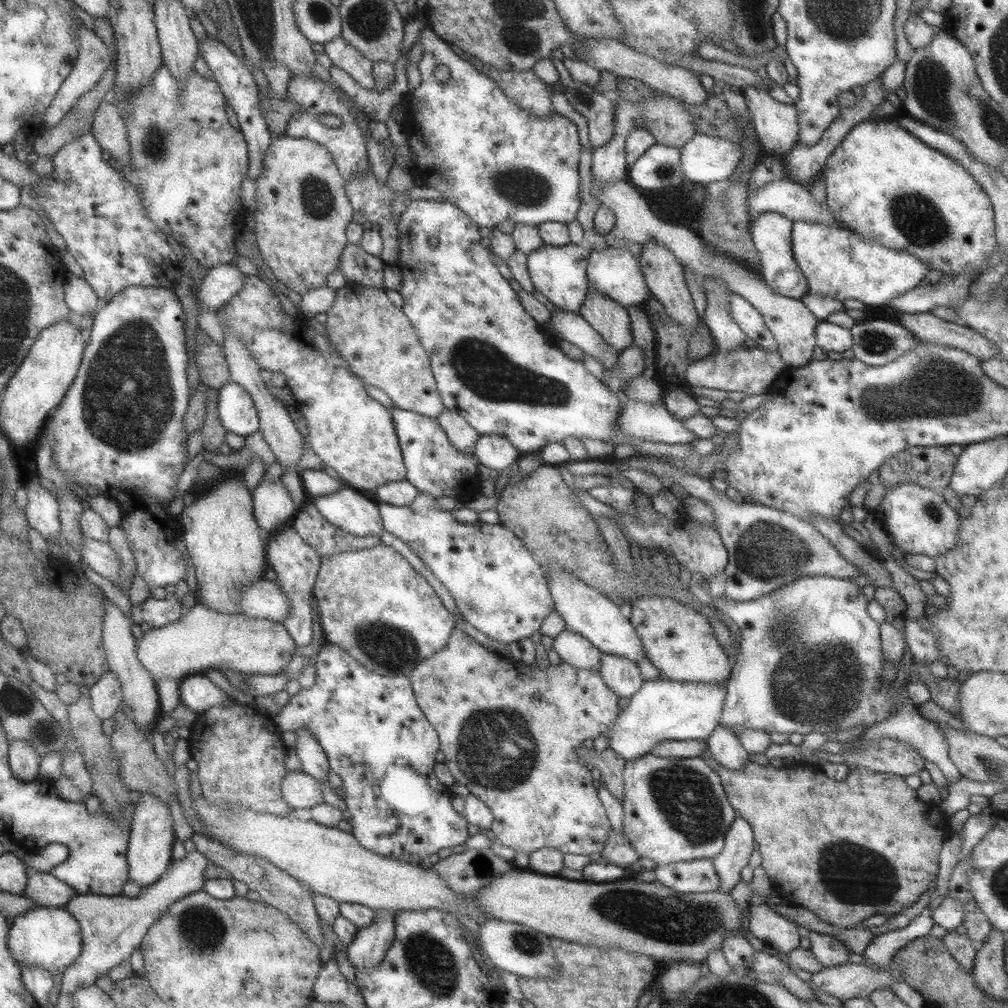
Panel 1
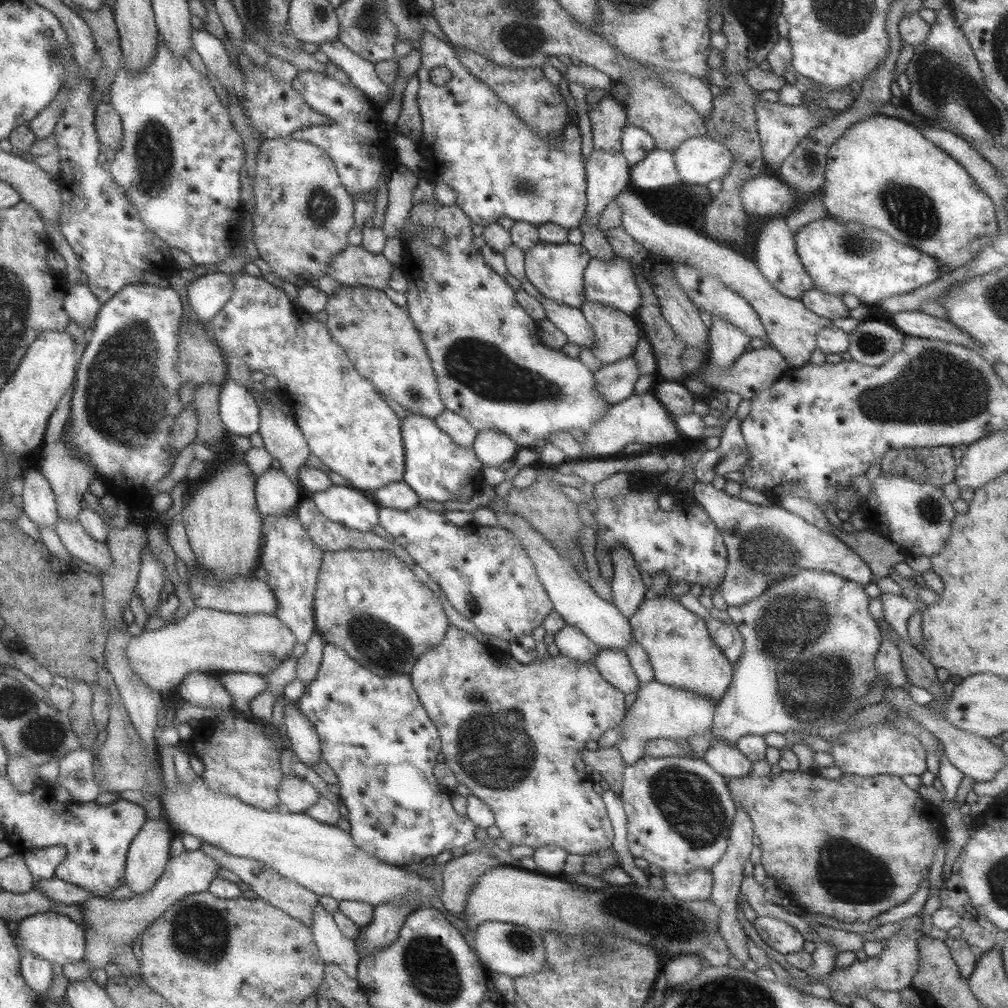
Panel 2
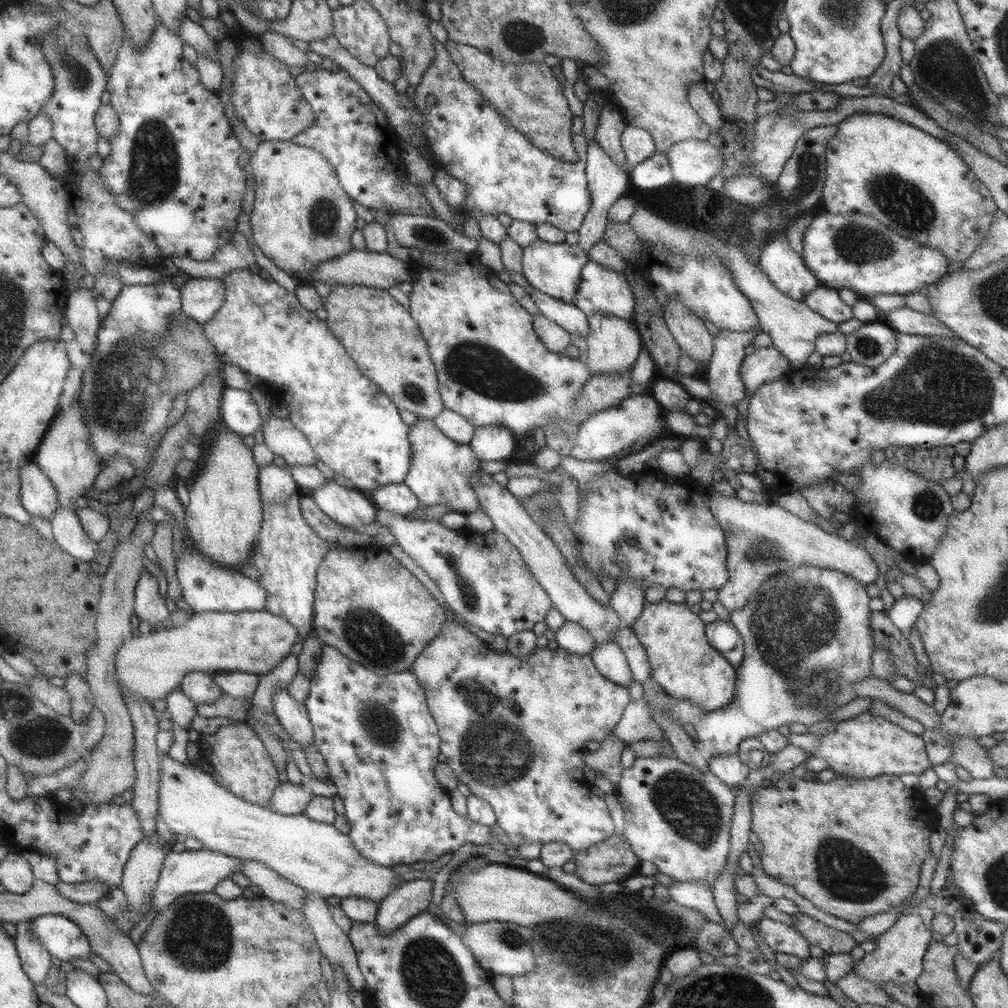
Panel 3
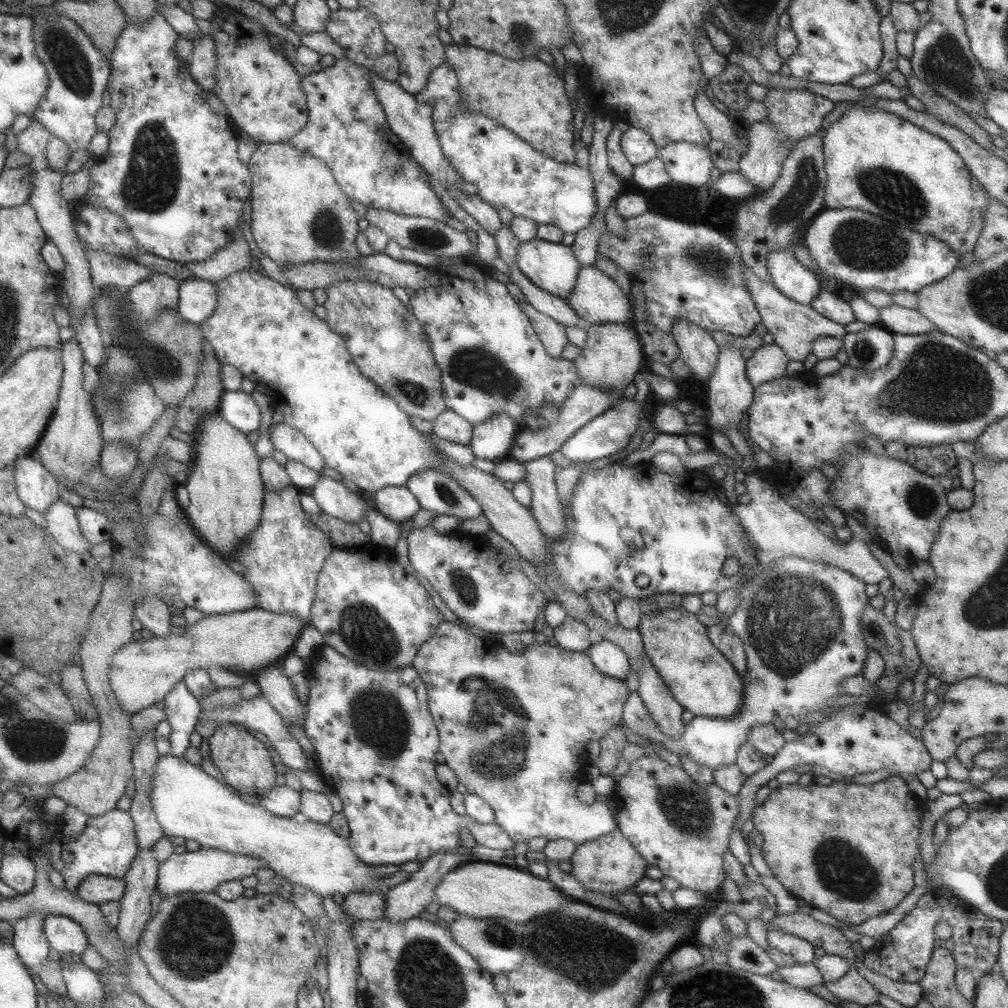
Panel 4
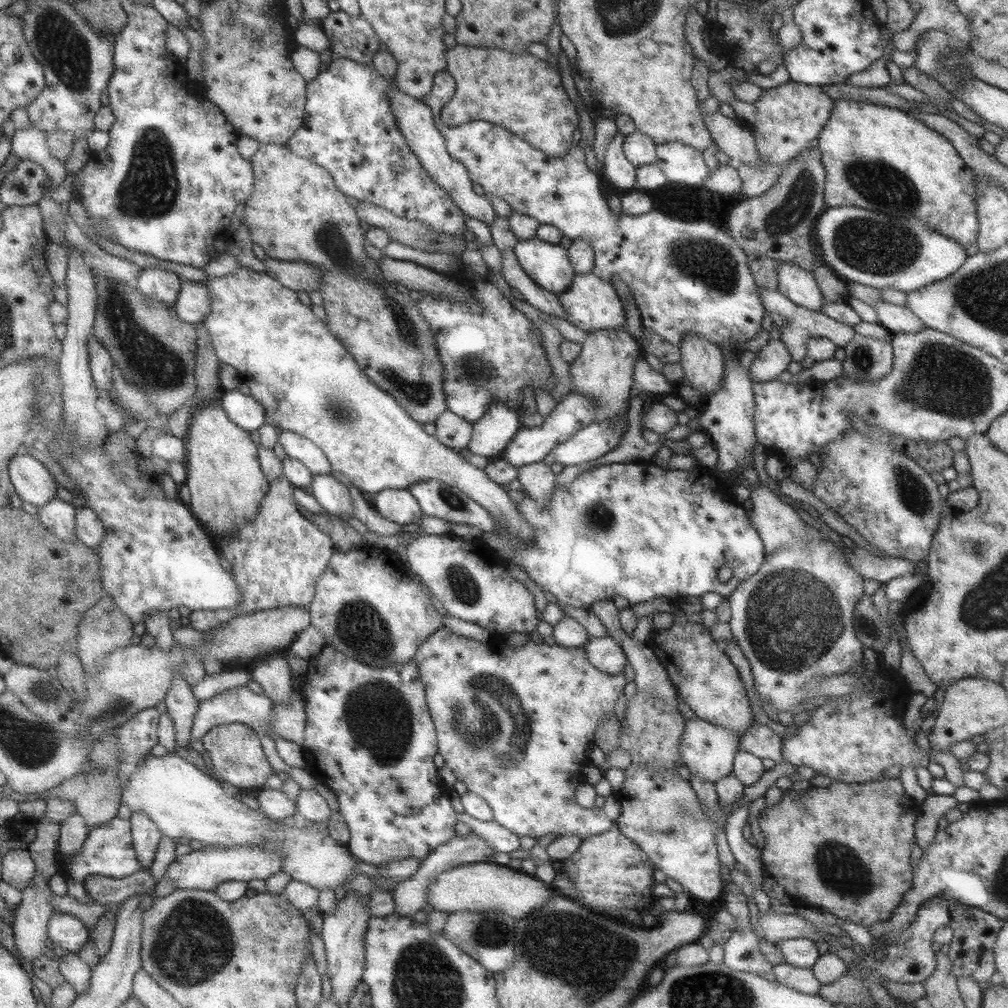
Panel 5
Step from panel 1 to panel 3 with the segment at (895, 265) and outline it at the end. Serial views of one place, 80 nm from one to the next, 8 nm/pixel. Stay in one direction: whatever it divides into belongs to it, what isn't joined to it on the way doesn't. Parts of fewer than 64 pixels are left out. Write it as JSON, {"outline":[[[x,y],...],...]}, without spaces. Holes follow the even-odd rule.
{"outline":[[[819,211],[808,225],[803,236],[803,249],[800,255],[810,272],[819,280],[822,287],[853,290],[858,298],[870,300],[879,294],[906,295],[914,291],[924,291],[948,274],[949,260],[937,250],[924,246],[915,240],[904,238],[878,220],[865,214],[830,214]]]}

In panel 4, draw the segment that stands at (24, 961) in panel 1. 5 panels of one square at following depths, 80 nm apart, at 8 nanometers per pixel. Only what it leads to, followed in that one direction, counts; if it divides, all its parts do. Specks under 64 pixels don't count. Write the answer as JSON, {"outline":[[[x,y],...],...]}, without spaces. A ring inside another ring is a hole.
{"outline":[[[48,915],[43,929],[49,947],[61,954],[72,954],[76,958],[88,948],[89,940],[81,924],[67,916]]]}

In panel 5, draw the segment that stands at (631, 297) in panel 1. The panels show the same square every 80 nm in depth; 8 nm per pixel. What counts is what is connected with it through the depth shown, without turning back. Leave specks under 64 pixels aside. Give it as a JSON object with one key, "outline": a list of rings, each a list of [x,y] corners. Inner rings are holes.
{"outline":[[[594,271],[575,273],[569,289],[559,294],[559,299],[567,312],[566,320],[584,332],[623,327],[626,322],[626,311],[617,289],[601,276],[596,276]]]}

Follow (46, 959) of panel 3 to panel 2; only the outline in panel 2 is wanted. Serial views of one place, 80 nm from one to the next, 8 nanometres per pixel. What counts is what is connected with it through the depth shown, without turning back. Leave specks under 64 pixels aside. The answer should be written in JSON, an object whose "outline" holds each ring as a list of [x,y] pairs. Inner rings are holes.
{"outline":[[[20,951],[21,975],[26,984],[40,996],[50,993],[52,984],[52,964],[38,955]]]}

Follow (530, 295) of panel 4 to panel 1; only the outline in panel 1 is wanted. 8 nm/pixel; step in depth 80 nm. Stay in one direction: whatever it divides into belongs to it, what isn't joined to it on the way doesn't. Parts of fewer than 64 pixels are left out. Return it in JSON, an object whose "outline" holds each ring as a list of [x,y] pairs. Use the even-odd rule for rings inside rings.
{"outline":[[[559,308],[556,313],[552,312],[550,325],[563,340],[600,361],[605,370],[614,369],[618,365],[618,352],[614,352],[610,344],[606,344],[604,337],[600,336],[579,312]]]}

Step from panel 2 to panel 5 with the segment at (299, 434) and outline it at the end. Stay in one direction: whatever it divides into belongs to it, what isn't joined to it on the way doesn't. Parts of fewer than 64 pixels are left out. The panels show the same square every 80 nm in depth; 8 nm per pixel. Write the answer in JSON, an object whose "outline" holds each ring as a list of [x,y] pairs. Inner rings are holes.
{"outline":[[[283,430],[278,435],[278,441],[282,444],[286,454],[303,464],[314,475],[330,474],[332,466],[322,449],[310,439],[304,438],[291,430]]]}

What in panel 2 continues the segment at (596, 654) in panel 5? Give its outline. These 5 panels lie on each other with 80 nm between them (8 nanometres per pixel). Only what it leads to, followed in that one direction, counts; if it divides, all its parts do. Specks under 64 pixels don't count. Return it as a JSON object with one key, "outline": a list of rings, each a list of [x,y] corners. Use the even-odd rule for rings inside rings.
{"outline":[[[602,648],[594,663],[601,675],[624,694],[632,694],[641,686],[624,650]]]}

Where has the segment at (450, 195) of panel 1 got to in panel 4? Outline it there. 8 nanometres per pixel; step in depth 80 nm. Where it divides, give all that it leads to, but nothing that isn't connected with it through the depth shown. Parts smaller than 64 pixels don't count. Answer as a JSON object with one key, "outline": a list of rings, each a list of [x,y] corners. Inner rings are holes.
{"outline":[[[447,60],[430,71],[425,88],[417,92],[415,97],[418,102],[433,104],[434,133],[440,141],[443,155],[456,169],[461,180],[476,185],[477,196],[482,200],[497,210],[508,208],[515,216],[529,218],[537,224],[552,224],[568,233],[581,231],[589,225],[593,219],[592,215],[597,211],[597,200],[594,181],[589,171],[589,150],[586,149],[584,141],[574,140],[574,161],[572,163],[559,163],[549,156],[544,156],[543,152],[536,150],[508,128],[504,128],[497,120],[480,112],[459,109],[459,104],[461,104],[459,78]]]}

